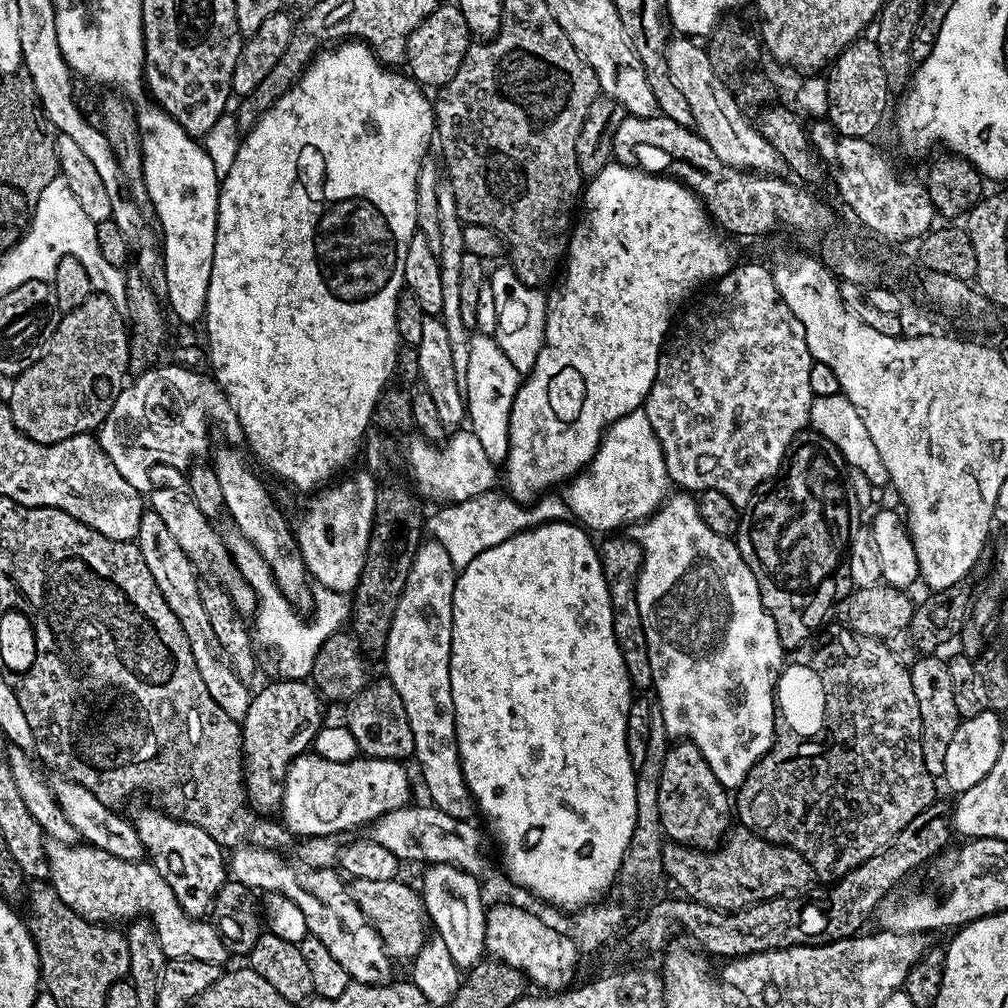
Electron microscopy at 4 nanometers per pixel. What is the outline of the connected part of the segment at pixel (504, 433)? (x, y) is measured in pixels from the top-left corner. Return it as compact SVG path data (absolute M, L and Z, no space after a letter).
M473 335L468 344L470 359L467 361L466 376L462 380L462 392L466 397L466 420L470 431L478 438L478 442L482 442L486 458L504 462L508 459L508 427L512 403L516 391L520 389L522 374L514 366L514 362L506 358L495 335Z

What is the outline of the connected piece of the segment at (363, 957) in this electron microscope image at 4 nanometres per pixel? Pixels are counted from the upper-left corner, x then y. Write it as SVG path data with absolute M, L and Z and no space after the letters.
M311 867L308 877L302 886L294 884L285 887L284 893L297 902L298 908L305 915L306 926L311 935L317 936L342 962L342 966L348 971L349 977L358 984L382 984L389 979L388 976L394 967L384 942L376 933L376 927L365 916L364 911L356 905L347 892L347 883L335 873L333 867Z

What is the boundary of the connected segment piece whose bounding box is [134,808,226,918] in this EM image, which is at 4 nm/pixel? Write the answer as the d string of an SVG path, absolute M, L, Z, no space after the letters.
M148 808L134 817L134 825L144 843L145 853L158 862L160 873L174 890L186 914L193 918L207 917L226 879L225 849L206 830L185 823L164 810Z

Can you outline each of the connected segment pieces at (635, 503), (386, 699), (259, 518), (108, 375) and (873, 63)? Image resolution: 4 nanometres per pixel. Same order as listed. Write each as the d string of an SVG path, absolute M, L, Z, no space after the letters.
M642 408L618 419L601 437L596 453L560 495L569 513L591 533L610 532L652 515L672 488L664 452Z
M381 678L377 684L371 684L361 688L351 701L353 704L348 712L346 726L354 734L365 757L373 760L407 761L407 756L409 759L415 753L416 747L402 698L387 678Z
M220 448L216 453L213 451L210 456L210 463L216 469L216 477L222 486L222 498L227 515L232 515L232 520L237 531L240 531L247 540L251 540L253 546L261 552L262 558L269 564L269 569L276 579L276 584L283 590L288 590L291 584L300 584L306 579L306 571L303 558L297 549L297 537L293 529L288 529L288 520L272 505L272 496L264 489L264 484L248 469L244 456L236 448Z
M93 294L86 298L86 302L82 302L82 306L63 313L58 330L54 330L50 338L46 354L11 381L12 393L6 397L6 403L12 412L14 426L18 426L22 434L39 444L62 442L74 434L91 433L99 429L107 418L110 401L118 398L129 379L128 338L130 328L125 313L121 305L115 304L110 296Z
M861 38L855 40L853 44L848 44L832 61L826 72L828 85L826 94L828 95L828 114L827 121L842 134L850 134L854 138L868 138L873 134L872 131L884 120L884 115L889 115L888 95L890 89L886 82L886 69L882 66L882 54L878 54L878 46L875 39Z

